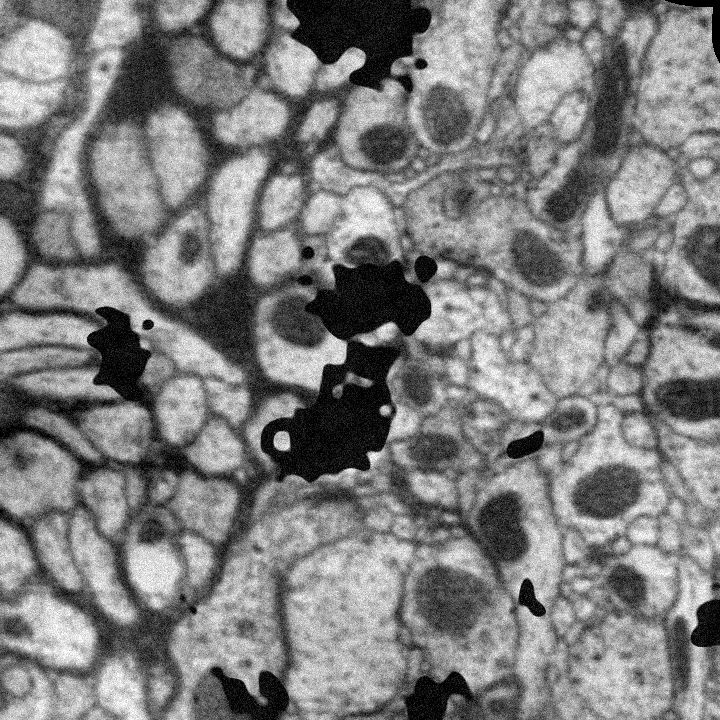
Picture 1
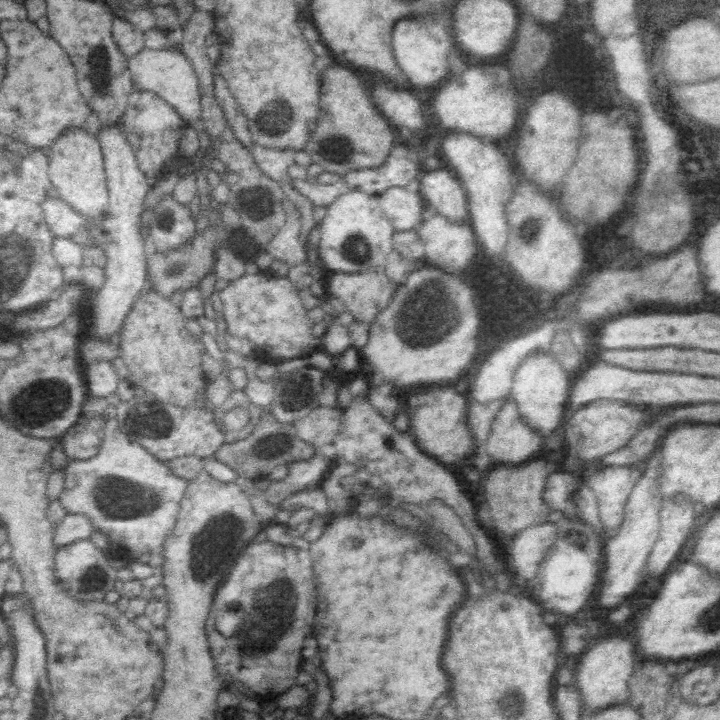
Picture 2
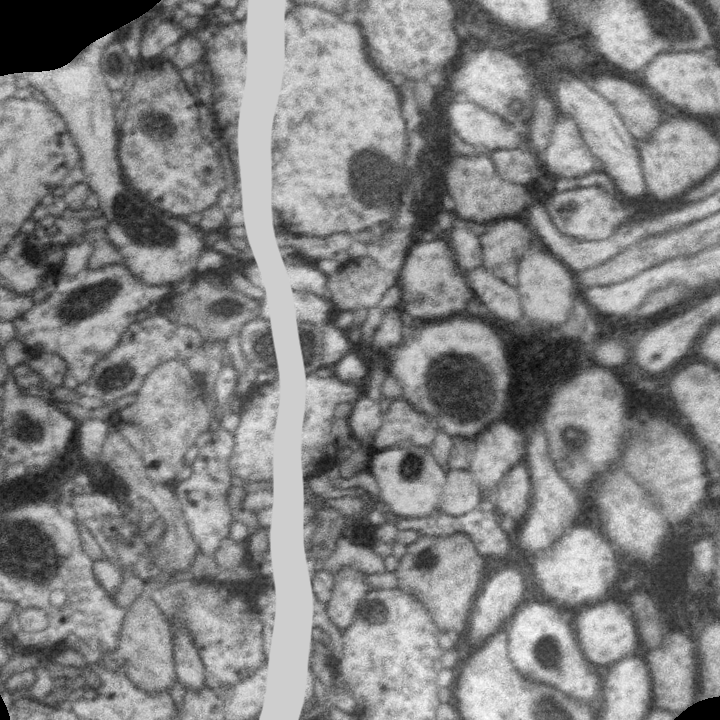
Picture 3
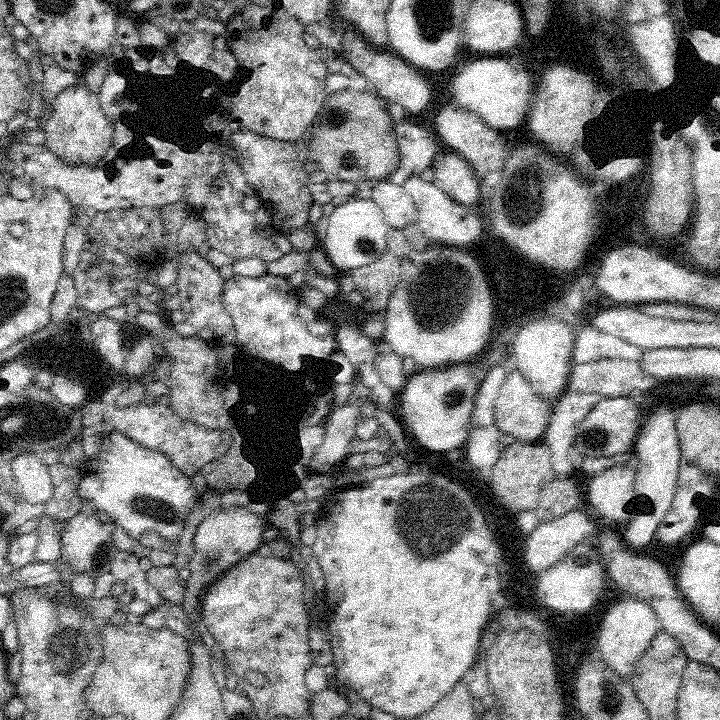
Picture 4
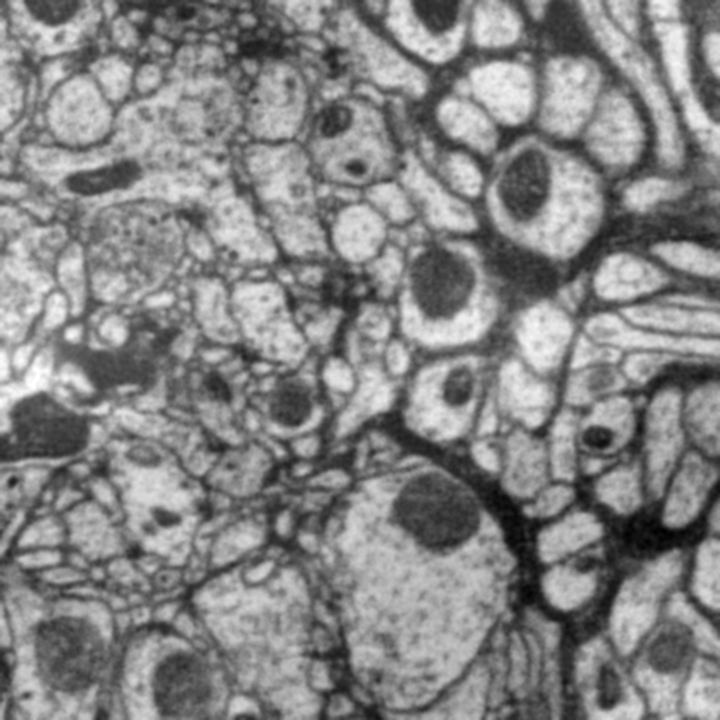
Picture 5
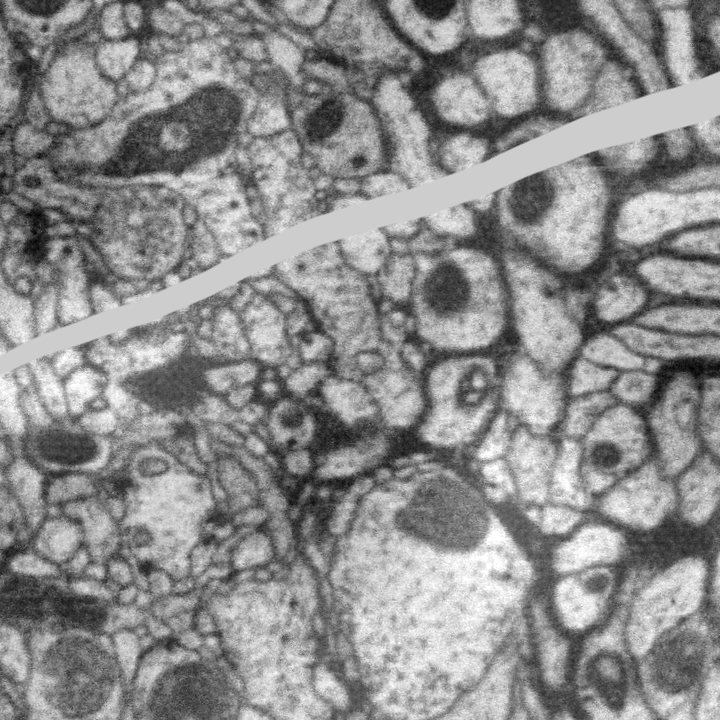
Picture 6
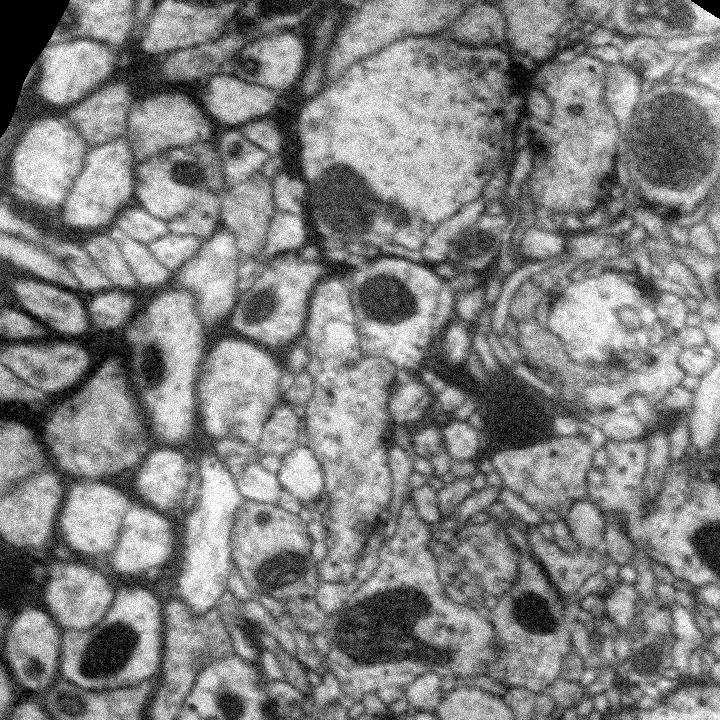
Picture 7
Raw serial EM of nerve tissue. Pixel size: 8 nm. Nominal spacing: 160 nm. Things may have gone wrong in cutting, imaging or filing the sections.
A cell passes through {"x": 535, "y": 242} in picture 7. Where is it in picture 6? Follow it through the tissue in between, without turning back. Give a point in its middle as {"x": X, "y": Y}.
{"x": 255, "y": 550}

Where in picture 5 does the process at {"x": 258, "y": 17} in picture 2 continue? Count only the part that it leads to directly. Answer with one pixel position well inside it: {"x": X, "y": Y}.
{"x": 275, "y": 109}

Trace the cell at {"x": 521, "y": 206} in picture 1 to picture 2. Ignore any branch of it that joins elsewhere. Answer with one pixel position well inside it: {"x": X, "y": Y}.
{"x": 176, "y": 271}

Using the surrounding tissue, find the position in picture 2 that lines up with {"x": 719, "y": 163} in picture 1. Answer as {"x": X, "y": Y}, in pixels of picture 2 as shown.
{"x": 0, "y": 163}

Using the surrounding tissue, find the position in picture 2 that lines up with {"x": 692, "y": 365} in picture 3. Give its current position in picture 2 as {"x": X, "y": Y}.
{"x": 662, "y": 247}

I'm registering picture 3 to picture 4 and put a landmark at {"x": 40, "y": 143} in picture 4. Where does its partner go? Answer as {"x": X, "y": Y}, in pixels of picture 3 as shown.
{"x": 114, "y": 672}

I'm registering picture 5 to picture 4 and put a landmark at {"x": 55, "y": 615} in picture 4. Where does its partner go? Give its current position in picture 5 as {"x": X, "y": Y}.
{"x": 55, "y": 615}

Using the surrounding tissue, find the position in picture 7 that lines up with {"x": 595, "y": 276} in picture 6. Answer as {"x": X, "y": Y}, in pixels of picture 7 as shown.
{"x": 111, "y": 341}

